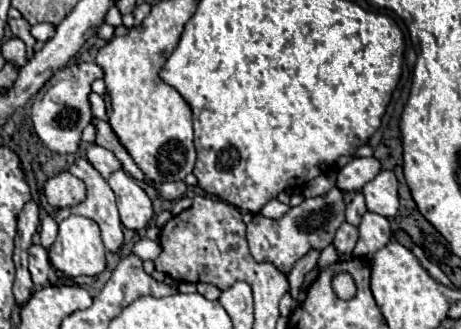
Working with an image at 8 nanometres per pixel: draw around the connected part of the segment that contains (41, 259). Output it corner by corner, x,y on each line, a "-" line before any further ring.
32,246
30,248
30,274
32,274
32,282
36,288
44,286
50,276
52,276
52,268
48,262
48,252
42,246

